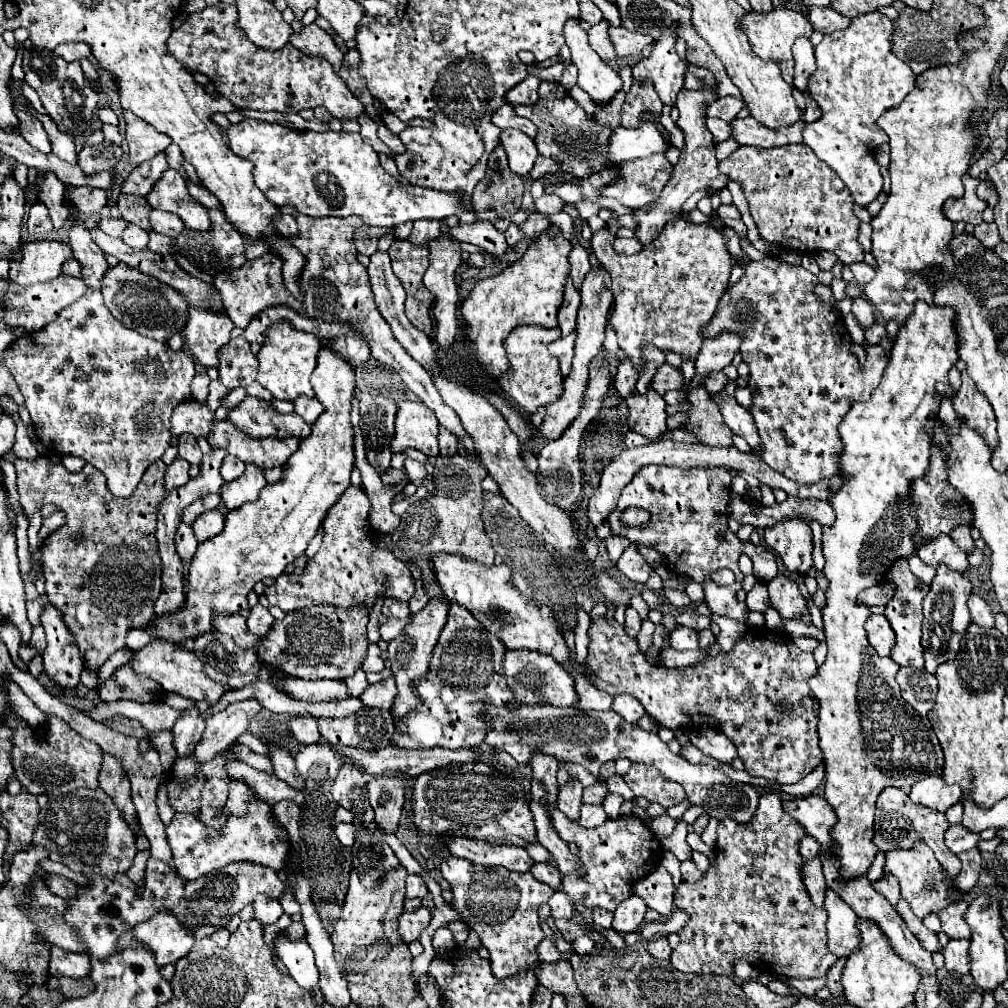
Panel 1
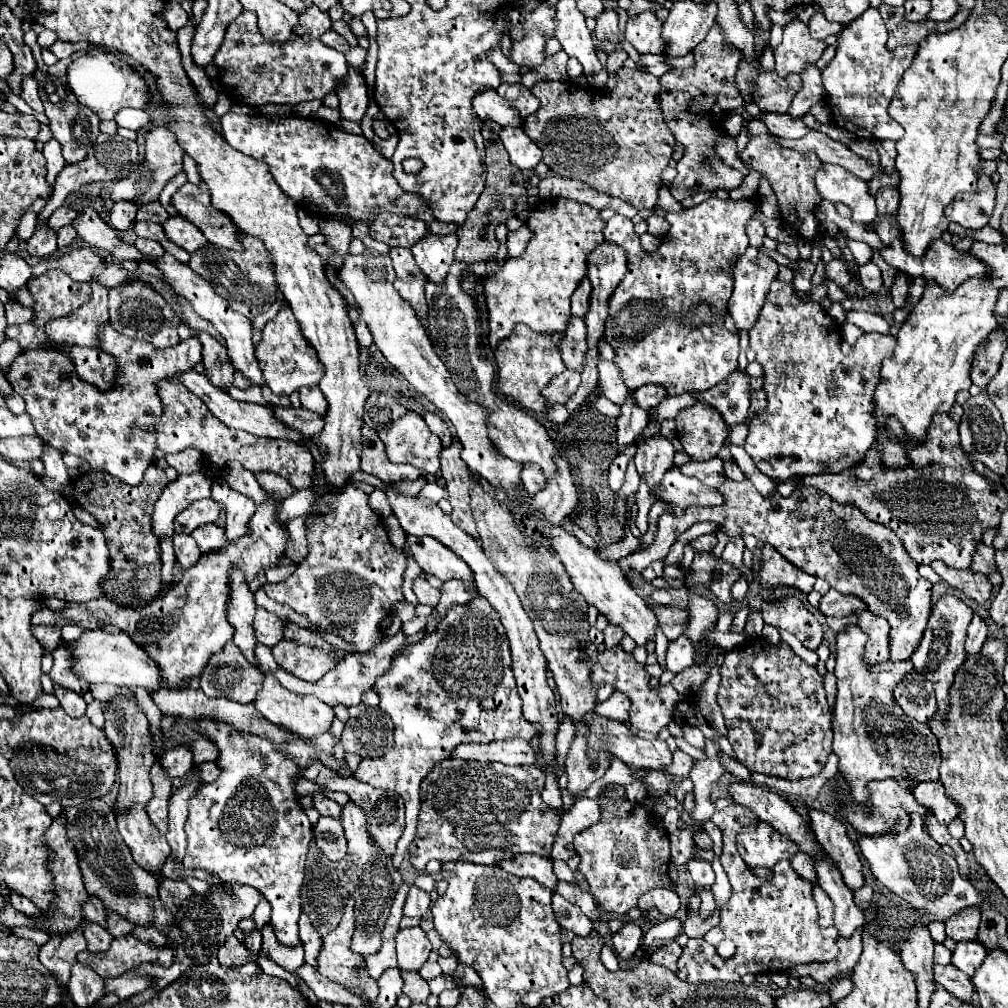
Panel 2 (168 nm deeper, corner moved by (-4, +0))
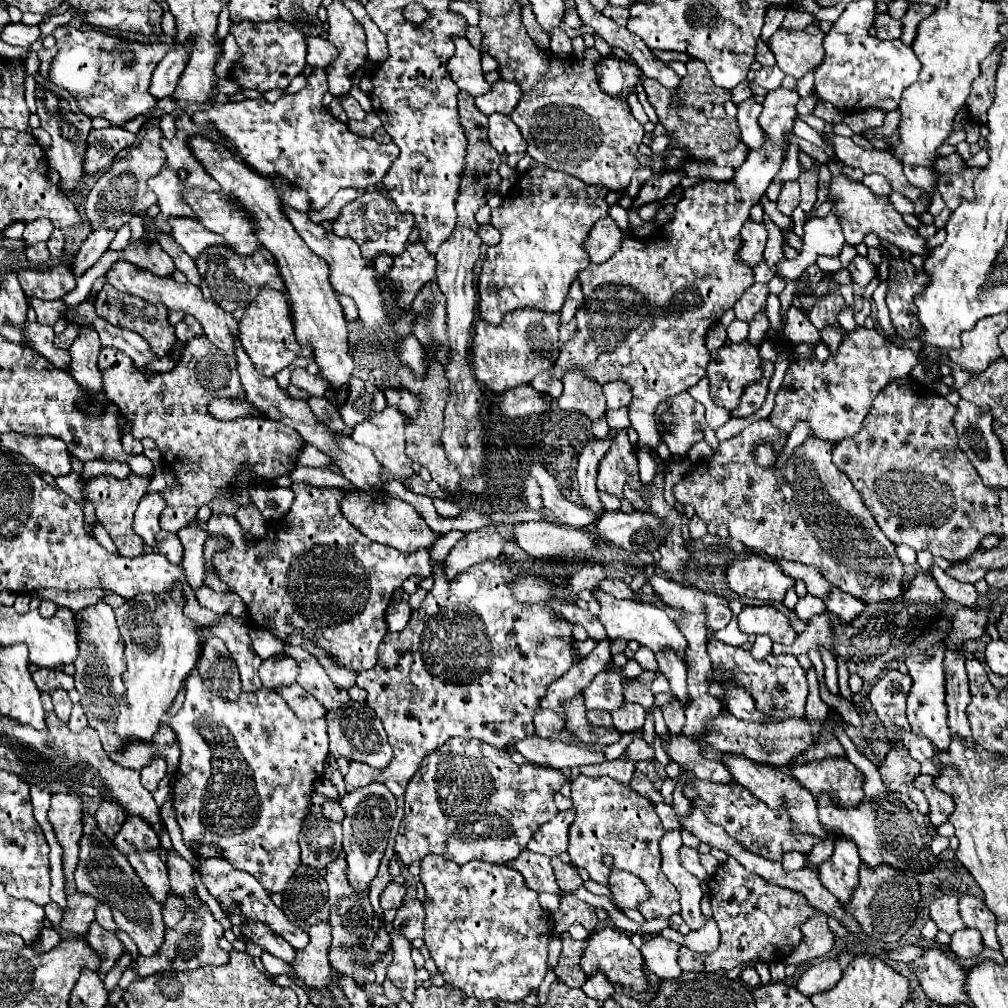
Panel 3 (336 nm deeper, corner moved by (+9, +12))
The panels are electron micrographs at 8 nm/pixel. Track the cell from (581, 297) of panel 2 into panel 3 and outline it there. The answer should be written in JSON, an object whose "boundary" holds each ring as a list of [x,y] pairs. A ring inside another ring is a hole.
{"boundary":[[[578,280],[570,286],[570,292],[568,292],[568,296],[566,296],[566,302],[564,302],[564,306],[562,306],[562,310],[560,310],[560,324],[568,324],[572,318],[574,318],[574,314],[576,314],[576,310],[582,306],[582,290],[580,290],[580,286],[578,286]]]}

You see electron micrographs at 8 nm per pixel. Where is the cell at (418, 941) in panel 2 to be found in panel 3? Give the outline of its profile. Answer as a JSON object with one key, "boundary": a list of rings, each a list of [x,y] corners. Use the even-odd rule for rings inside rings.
{"boundary":[[[396,932],[390,934],[390,940],[392,940],[394,956],[392,956],[392,964],[388,966],[386,978],[396,988],[400,988],[404,1000],[408,1000],[412,1004],[414,1002],[414,990],[416,990],[416,976],[414,976],[416,968],[414,968],[414,962],[410,958],[412,944],[406,938],[402,938],[402,934],[396,934]]]}

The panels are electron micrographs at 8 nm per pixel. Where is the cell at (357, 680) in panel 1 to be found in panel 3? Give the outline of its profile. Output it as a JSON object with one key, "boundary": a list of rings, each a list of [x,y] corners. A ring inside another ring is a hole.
{"boundary":[[[402,600],[390,602],[390,606],[388,606],[388,610],[386,610],[388,630],[390,630],[390,632],[400,632],[400,630],[406,626],[406,622],[408,622],[410,612],[412,612],[412,608],[410,608],[408,602],[402,602]]]}

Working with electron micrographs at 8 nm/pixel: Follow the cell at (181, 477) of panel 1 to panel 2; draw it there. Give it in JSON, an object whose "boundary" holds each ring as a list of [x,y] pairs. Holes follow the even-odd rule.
{"boundary":[[[179,474],[177,480],[169,482],[159,500],[155,502],[153,512],[153,532],[157,538],[173,534],[175,516],[185,510],[191,502],[211,496],[211,480],[201,474]]]}

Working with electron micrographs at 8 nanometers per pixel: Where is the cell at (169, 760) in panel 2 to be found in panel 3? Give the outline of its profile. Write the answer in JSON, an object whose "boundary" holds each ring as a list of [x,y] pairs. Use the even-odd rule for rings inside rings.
{"boundary":[[[156,756],[152,764],[144,766],[142,772],[140,772],[140,780],[142,780],[142,786],[150,792],[154,792],[158,788],[158,782],[164,778],[166,774],[166,762],[162,756]]]}

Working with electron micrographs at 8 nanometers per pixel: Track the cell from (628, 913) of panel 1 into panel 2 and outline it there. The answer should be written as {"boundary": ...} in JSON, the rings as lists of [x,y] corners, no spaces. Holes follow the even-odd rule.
{"boundary":[[[633,920],[629,922],[623,922],[621,930],[613,934],[611,942],[615,946],[615,952],[621,956],[621,958],[631,958],[635,954],[635,950],[641,946],[641,926]]]}

